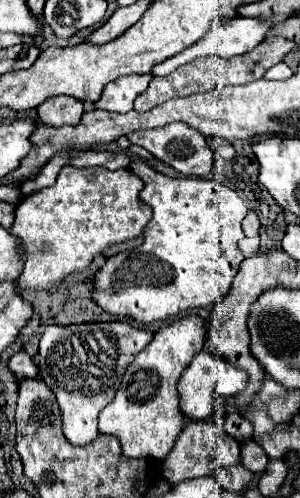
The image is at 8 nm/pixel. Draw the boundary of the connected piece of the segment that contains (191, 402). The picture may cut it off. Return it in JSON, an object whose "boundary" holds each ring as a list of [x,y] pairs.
{"boundary":[[[200,352],[192,358],[188,368],[182,372],[178,382],[178,396],[180,396],[180,410],[186,420],[206,420],[214,416],[214,402],[216,396],[230,398],[234,392],[246,386],[246,372],[234,368],[232,364],[222,364],[222,360],[214,360],[210,352]]]}

